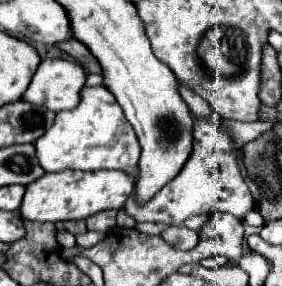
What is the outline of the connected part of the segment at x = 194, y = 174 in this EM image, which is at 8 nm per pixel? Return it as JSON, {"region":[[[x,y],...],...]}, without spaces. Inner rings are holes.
{"region":[[[215,117],[213,121],[195,119],[195,123],[197,125],[193,131],[195,137],[193,153],[187,159],[181,173],[175,179],[171,179],[163,189],[159,189],[159,193],[155,193],[151,201],[145,201],[143,205],[137,203],[135,193],[131,193],[131,199],[127,199],[125,211],[135,221],[161,221],[167,225],[183,225],[183,221],[193,215],[203,215],[203,213],[211,215],[217,211],[231,213],[239,221],[245,221],[247,213],[255,209],[253,195],[239,171],[237,149],[231,143],[231,139],[225,135],[219,117]]]}

